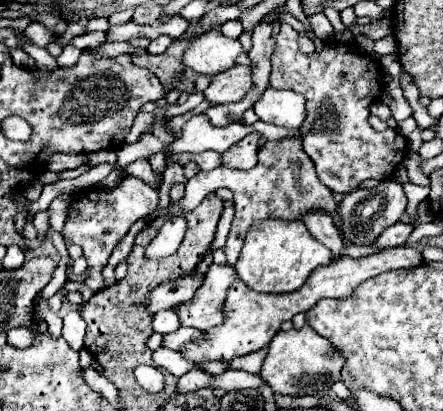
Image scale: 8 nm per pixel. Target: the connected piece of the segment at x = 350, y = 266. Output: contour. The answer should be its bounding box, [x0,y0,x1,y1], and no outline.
[180,245,424,364]

